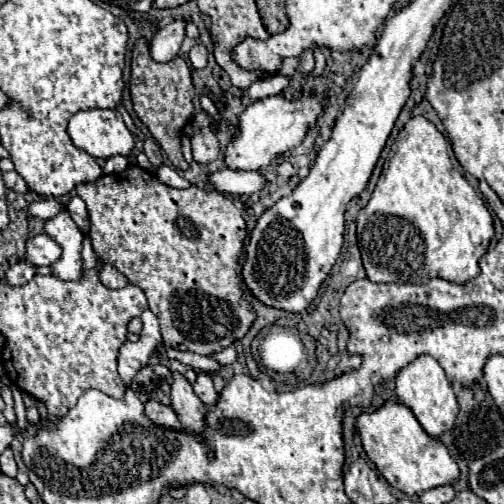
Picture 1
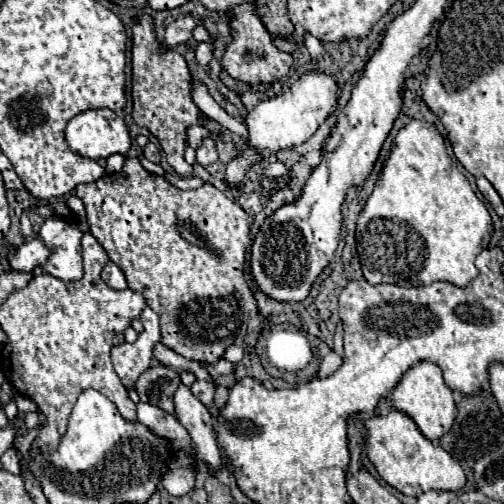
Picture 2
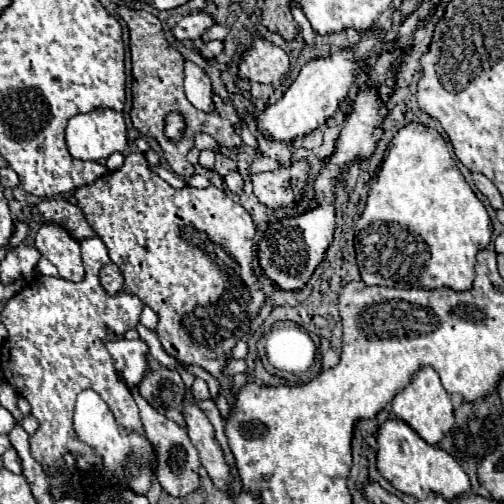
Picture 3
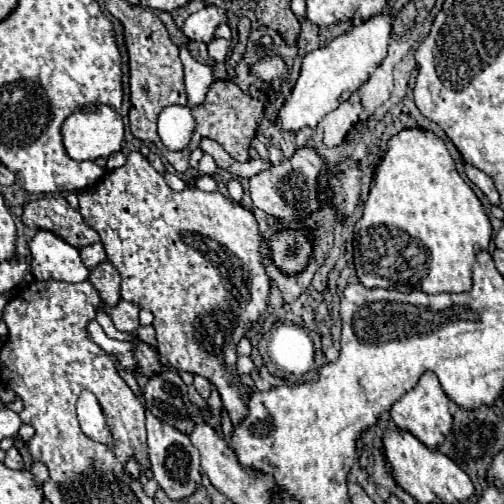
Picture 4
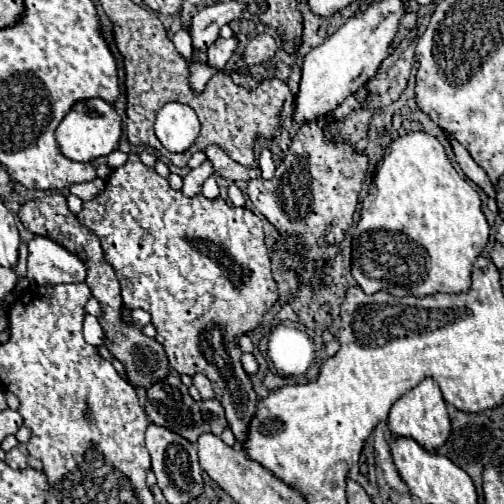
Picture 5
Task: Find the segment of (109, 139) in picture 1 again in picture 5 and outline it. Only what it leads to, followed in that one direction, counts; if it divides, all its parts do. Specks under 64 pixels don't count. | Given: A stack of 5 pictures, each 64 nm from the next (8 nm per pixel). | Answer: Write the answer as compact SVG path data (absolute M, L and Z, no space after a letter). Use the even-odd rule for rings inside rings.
M94 98L94 100L82 100L74 104L72 112L60 122L56 130L56 140L60 144L60 152L76 162L92 162L98 156L108 156L118 148L118 140L122 136L122 120L116 114L114 106Z

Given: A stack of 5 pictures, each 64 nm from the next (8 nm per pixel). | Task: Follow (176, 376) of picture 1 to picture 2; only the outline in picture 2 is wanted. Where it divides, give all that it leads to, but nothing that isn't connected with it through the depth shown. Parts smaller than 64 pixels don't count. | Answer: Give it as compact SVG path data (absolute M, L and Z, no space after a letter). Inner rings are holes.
M180 384L174 394L174 408L176 408L176 418L180 424L188 430L196 454L202 462L212 466L214 470L222 468L222 458L216 446L216 434L212 428L212 416L208 408L188 390L188 386Z

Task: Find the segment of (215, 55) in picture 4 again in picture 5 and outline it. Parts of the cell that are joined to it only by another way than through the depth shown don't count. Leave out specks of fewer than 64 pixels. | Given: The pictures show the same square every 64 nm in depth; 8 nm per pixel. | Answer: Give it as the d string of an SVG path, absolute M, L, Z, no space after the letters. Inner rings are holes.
M218 38L210 48L208 48L208 64L222 70L224 64L228 62L228 58L234 54L236 50L236 38L230 38L230 40L224 40L224 38Z

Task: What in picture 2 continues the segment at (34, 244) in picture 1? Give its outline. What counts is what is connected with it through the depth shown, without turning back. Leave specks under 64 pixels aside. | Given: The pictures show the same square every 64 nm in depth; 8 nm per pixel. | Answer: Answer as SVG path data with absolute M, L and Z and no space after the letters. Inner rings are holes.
M32 238L32 240L26 240L10 256L10 266L16 270L34 270L36 266L44 266L50 256L52 256L52 248L44 244L42 238Z

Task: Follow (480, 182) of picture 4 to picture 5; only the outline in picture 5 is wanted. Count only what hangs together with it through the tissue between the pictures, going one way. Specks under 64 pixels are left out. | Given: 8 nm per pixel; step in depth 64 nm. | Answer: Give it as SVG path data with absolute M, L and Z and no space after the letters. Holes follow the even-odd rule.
M450 138L450 142L452 142L452 150L454 150L454 154L456 154L456 160L458 160L462 172L464 172L474 184L478 184L490 198L494 198L496 192L494 192L494 186L492 186L488 174L472 160L472 156L468 154L468 150L466 150L464 146L460 146L460 144L458 144L456 140L452 140L452 138Z

